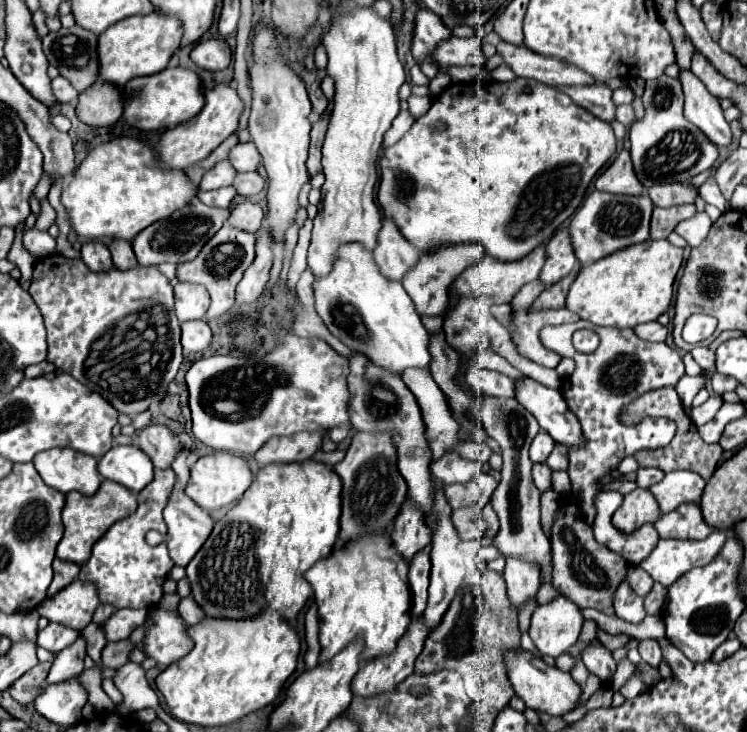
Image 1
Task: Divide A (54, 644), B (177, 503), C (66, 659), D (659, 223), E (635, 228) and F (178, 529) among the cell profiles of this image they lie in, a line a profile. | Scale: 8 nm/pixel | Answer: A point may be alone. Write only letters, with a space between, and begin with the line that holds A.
A
B F
C
D
E

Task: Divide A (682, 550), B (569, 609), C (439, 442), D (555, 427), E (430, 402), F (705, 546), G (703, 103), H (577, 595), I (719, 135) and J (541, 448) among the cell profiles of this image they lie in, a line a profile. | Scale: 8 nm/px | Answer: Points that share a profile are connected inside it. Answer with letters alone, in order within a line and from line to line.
A F
B
C E
D
G I
H
J

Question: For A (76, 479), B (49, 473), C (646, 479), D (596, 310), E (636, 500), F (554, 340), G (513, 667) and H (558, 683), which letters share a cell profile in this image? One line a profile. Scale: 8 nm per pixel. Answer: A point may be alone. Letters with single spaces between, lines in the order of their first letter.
A B
C
D
E
F
G H

